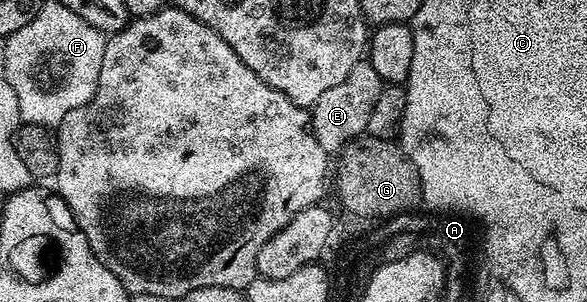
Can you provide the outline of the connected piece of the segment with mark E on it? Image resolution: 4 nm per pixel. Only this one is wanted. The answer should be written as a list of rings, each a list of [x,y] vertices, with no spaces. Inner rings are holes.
[[[362,61],[356,63],[351,73],[347,73],[347,77],[339,81],[339,85],[327,89],[327,93],[323,93],[323,97],[313,103],[311,122],[315,141],[319,141],[326,155],[336,156],[352,139],[366,134],[367,121],[371,121],[371,109],[375,109],[375,101],[379,101],[382,86],[379,73],[375,73],[369,62]]]

